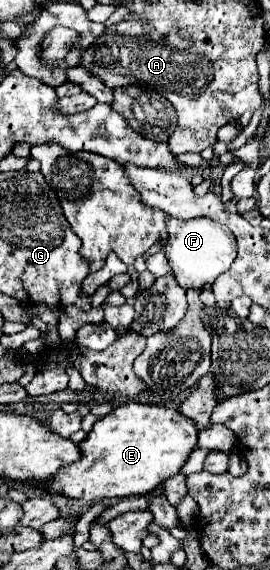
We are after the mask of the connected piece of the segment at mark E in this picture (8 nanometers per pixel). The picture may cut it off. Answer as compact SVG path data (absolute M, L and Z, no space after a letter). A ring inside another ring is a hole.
M128 402L114 408L108 416L100 418L88 438L80 442L82 458L76 464L60 468L60 472L48 484L48 492L64 494L70 498L82 498L88 502L104 500L104 498L128 498L128 496L142 496L152 492L164 480L176 476L180 468L188 462L192 452L198 448L198 428L186 416L180 416L174 408L164 408L156 404L142 404L142 402Z

